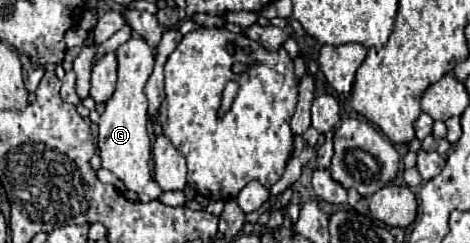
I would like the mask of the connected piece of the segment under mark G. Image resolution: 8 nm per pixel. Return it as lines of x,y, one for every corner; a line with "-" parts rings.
132,34
132,38
116,50
117,81
114,96
106,102
106,110
100,118
98,130
98,152
102,158
102,168
116,174
124,186
138,194
140,202
156,200
162,190
152,180
150,174
150,140
146,132
148,124
148,102
144,94
144,84
154,66
154,50
146,44
142,36

